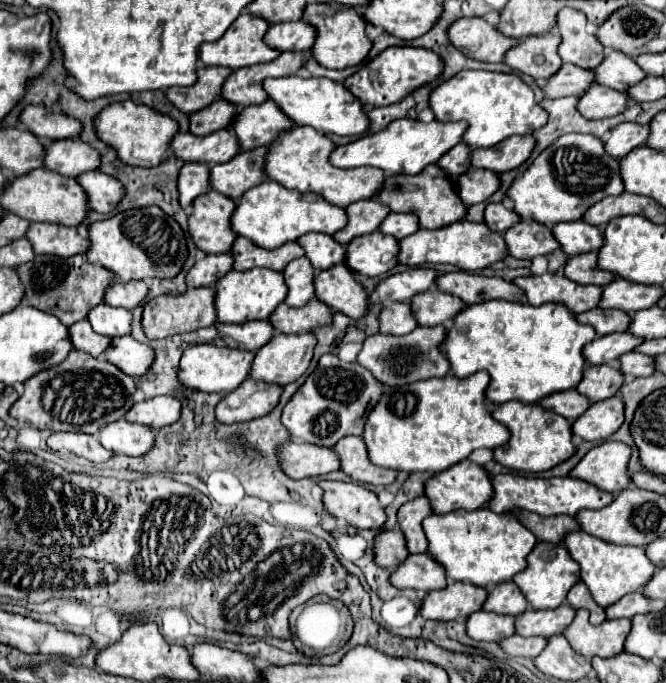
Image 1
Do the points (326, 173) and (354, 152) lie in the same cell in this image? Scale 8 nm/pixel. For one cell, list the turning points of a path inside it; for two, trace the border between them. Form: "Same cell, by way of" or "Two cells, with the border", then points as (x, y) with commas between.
Two cells, with the border (335, 146), (329, 155), (329, 161), (332, 166), (347, 169), (369, 166), (379, 168), (388, 174)

